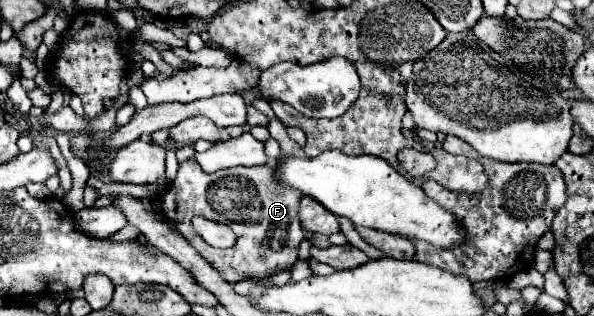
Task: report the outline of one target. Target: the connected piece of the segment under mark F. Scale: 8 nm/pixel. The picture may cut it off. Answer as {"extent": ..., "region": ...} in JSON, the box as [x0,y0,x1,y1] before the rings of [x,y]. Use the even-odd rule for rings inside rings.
{"extent":[164,159,304,283],"region":[[[188,159],[184,163],[180,163],[178,169],[178,177],[170,183],[168,191],[164,193],[164,215],[178,227],[178,231],[182,231],[184,239],[188,239],[188,243],[228,281],[228,283],[236,283],[248,277],[268,277],[286,269],[292,269],[294,261],[298,259],[298,245],[304,239],[304,231],[300,227],[300,219],[298,219],[298,207],[300,207],[300,199],[302,193],[290,185],[284,185],[278,177],[276,171],[268,165],[258,165],[258,167],[232,167],[232,169],[220,169],[214,173],[206,173],[202,171],[202,167],[194,161]],[[192,217],[206,217],[206,219],[214,219],[220,221],[224,225],[228,225],[236,235],[238,235],[238,243],[232,249],[216,249],[210,247],[208,243],[204,243],[200,239],[200,235],[192,229]]]}

